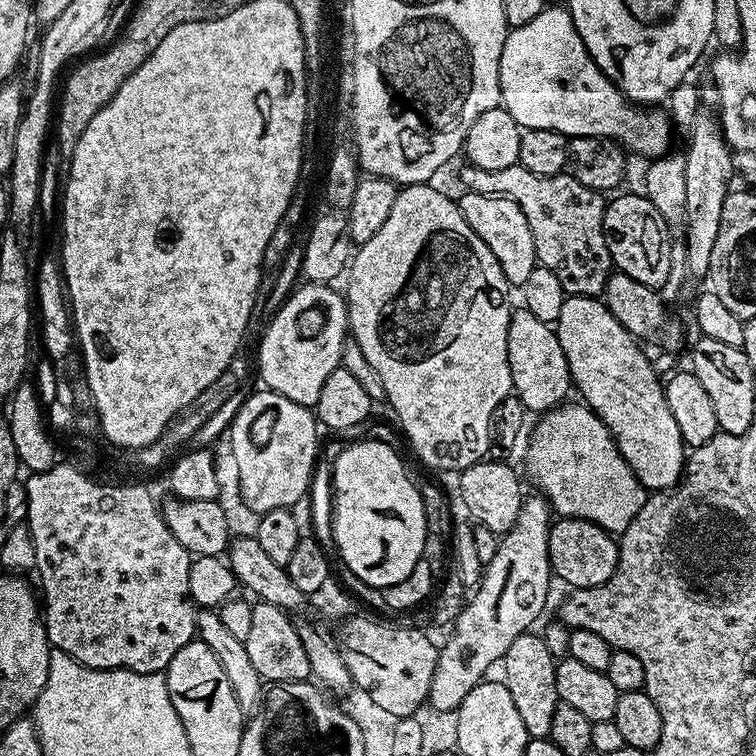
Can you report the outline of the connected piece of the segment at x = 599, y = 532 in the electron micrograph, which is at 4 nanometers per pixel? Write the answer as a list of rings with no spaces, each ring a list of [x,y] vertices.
[[[565,516],[548,529],[548,562],[558,578],[564,578],[573,588],[602,586],[618,566],[620,545],[613,533],[589,520]]]

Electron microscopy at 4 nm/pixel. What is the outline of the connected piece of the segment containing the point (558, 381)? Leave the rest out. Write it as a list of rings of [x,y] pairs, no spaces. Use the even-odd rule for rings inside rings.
[[[517,307],[510,318],[506,350],[510,362],[512,392],[525,410],[543,414],[551,408],[560,407],[569,399],[568,391],[571,393],[574,388],[572,375],[566,362],[566,354],[562,354],[562,342],[558,342],[553,325],[534,318],[528,308]]]

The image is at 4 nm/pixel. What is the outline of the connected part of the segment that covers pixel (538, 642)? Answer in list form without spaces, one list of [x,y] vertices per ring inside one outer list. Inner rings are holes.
[[[532,630],[510,642],[510,650],[506,650],[502,661],[502,682],[514,698],[514,707],[522,717],[522,726],[526,726],[529,737],[534,740],[550,737],[550,722],[554,722],[554,710],[561,704],[556,677],[557,663],[557,657],[547,649],[542,636]]]

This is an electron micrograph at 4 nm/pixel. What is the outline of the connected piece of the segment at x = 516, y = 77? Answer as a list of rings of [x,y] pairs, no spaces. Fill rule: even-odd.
[[[546,6],[538,18],[511,29],[502,46],[500,63],[502,106],[521,129],[541,128],[574,136],[605,136],[637,157],[669,155],[674,137],[667,111],[656,106],[641,106],[631,100],[602,74],[590,58],[567,7]]]

